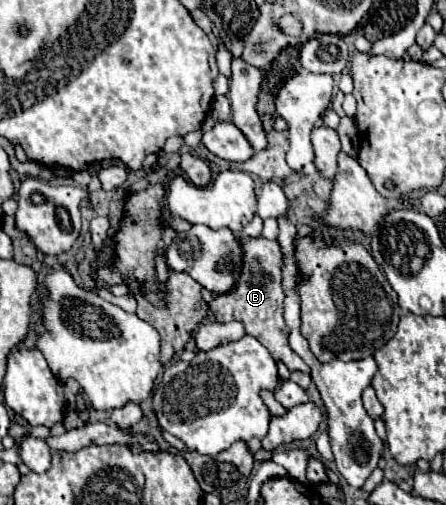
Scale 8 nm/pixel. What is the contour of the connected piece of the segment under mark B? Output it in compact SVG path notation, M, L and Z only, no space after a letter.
M238 236L238 246L242 250L242 270L236 278L236 284L230 292L214 296L214 300L208 304L210 310L216 316L216 322L228 324L228 322L242 322L248 336L254 336L276 362L284 362L290 372L300 370L308 374L308 364L290 348L288 336L290 328L284 320L284 288L282 288L282 266L284 266L284 254L278 244L278 240L268 240L264 236L250 238L250 236Z

